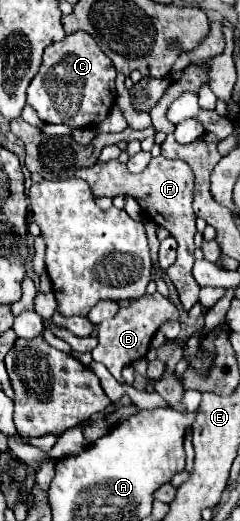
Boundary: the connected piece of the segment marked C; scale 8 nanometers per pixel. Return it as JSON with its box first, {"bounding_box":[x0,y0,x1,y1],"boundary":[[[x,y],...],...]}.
{"bounding_box":[27,31,115,127],"boundary":[[[77,31],[65,35],[65,39],[45,49],[41,69],[27,89],[27,105],[31,105],[45,123],[93,127],[115,103],[115,73],[111,59],[89,33]]]}

